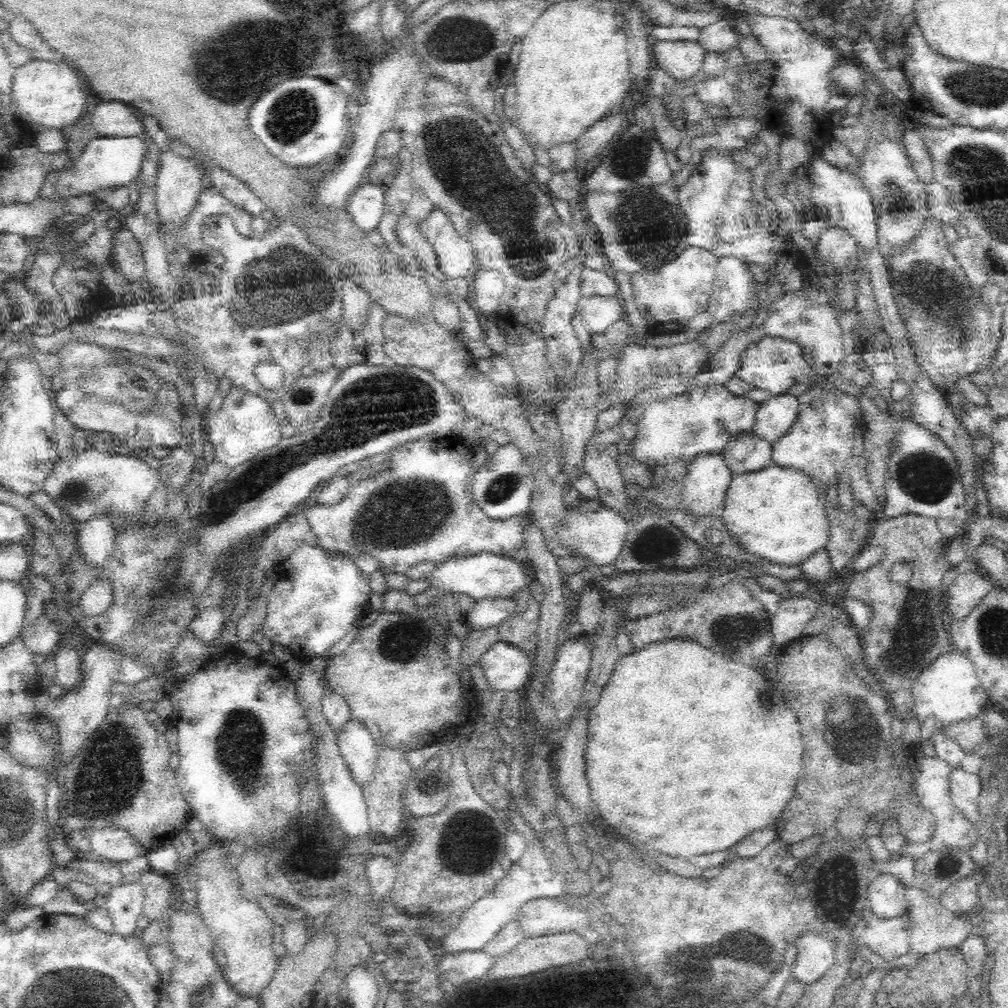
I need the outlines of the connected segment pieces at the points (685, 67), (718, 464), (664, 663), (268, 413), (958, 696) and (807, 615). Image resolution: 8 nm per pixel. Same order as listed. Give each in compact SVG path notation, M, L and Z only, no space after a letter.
M651 41L655 66L658 66L678 82L690 78L703 63L707 53L696 41Z
M704 454L696 456L687 465L686 476L680 487L681 507L690 516L708 516L723 508L726 491L732 481L733 474L724 462L721 454Z
M672 638L649 644L632 654L624 655L616 664L606 686L604 686L598 704L588 714L587 744L585 750L585 777L587 778L596 820L603 820L612 826L616 836L642 848L658 848L662 854L675 859L688 858L699 854L710 854L716 850L735 847L750 832L762 830L777 822L776 818L786 806L786 796L790 798L796 784L796 774L800 772L800 732L796 716L786 706L784 697L762 676L762 670L754 670L745 664L736 664L708 648L702 648L696 642L682 638Z
M234 387L224 398L222 409L212 416L204 416L203 432L213 444L215 459L234 469L254 458L259 452L276 446L281 439L282 423L276 419L271 405L258 396L253 396Z
M956 651L938 656L924 672L911 682L913 712L918 719L920 736L928 740L949 724L959 720L981 716L988 707L987 692L982 688L972 662Z
M803 594L787 595L778 606L771 616L770 629L774 646L782 649L793 640L802 638L803 630L821 607L820 602L814 602Z

